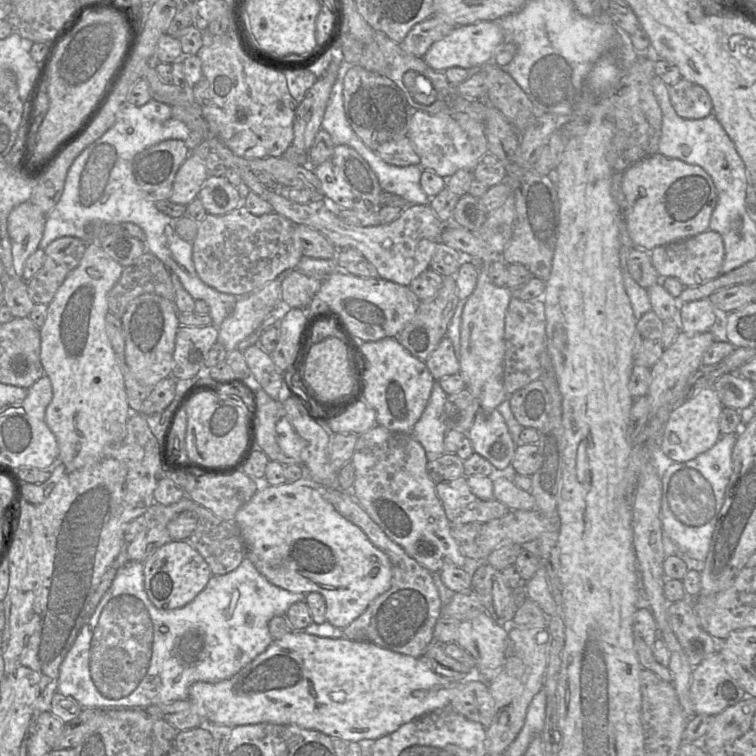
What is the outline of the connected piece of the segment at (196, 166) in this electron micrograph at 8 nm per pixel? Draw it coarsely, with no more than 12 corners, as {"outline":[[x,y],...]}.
{"outline":[[190,152],[176,173],[169,200],[187,206],[208,178]]}

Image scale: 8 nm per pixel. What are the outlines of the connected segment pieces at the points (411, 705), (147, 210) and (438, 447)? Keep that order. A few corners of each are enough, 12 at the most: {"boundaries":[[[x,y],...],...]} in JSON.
{"boundaries":[[[292,631],[188,699],[377,740],[450,705],[423,658]],[[126,103],[70,166],[39,248],[90,223],[134,223],[219,327],[238,297],[200,279],[177,219],[144,196],[134,157],[189,127]],[[434,379],[425,410],[410,434],[428,461],[445,453],[447,394]]]}

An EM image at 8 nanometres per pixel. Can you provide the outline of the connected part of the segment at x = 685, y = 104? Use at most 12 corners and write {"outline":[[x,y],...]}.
{"outline":[[681,78],[668,87],[683,119],[702,119],[713,107],[706,90]]}

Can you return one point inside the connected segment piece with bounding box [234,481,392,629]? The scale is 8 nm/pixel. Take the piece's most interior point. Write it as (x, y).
(296, 539)

